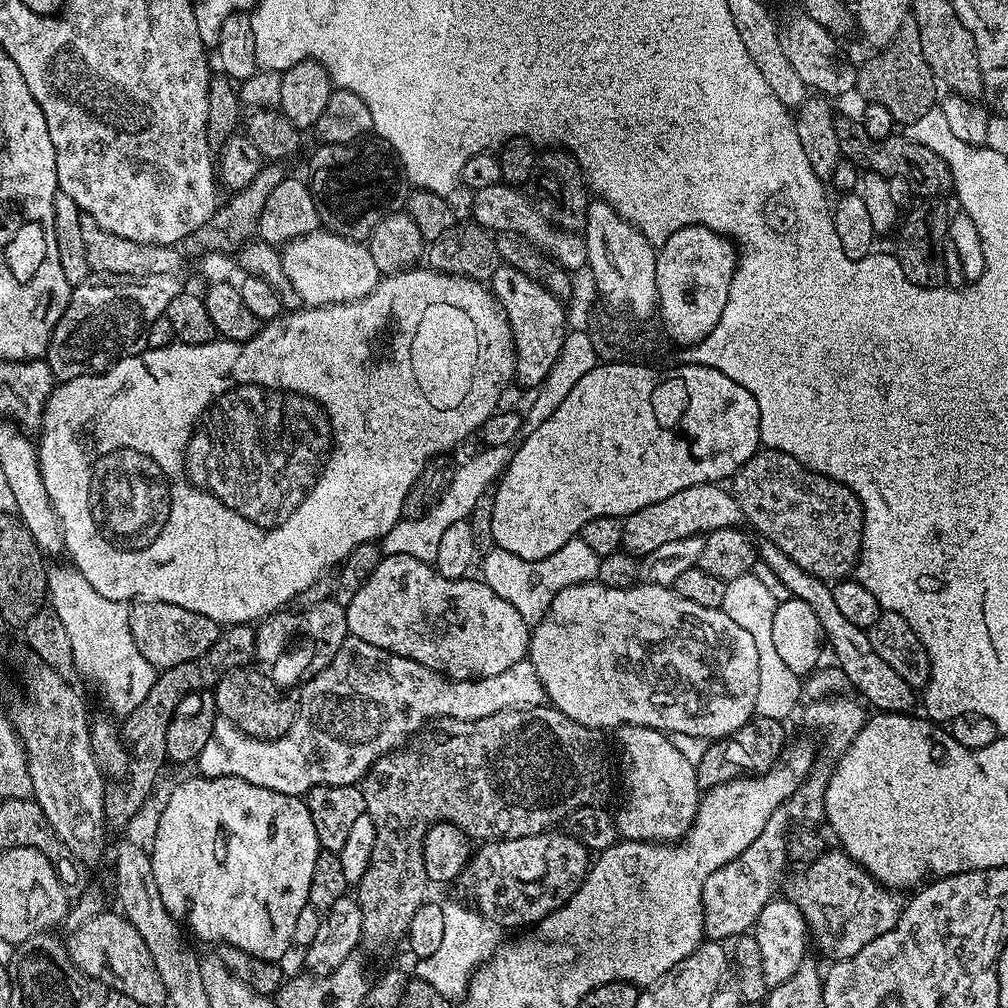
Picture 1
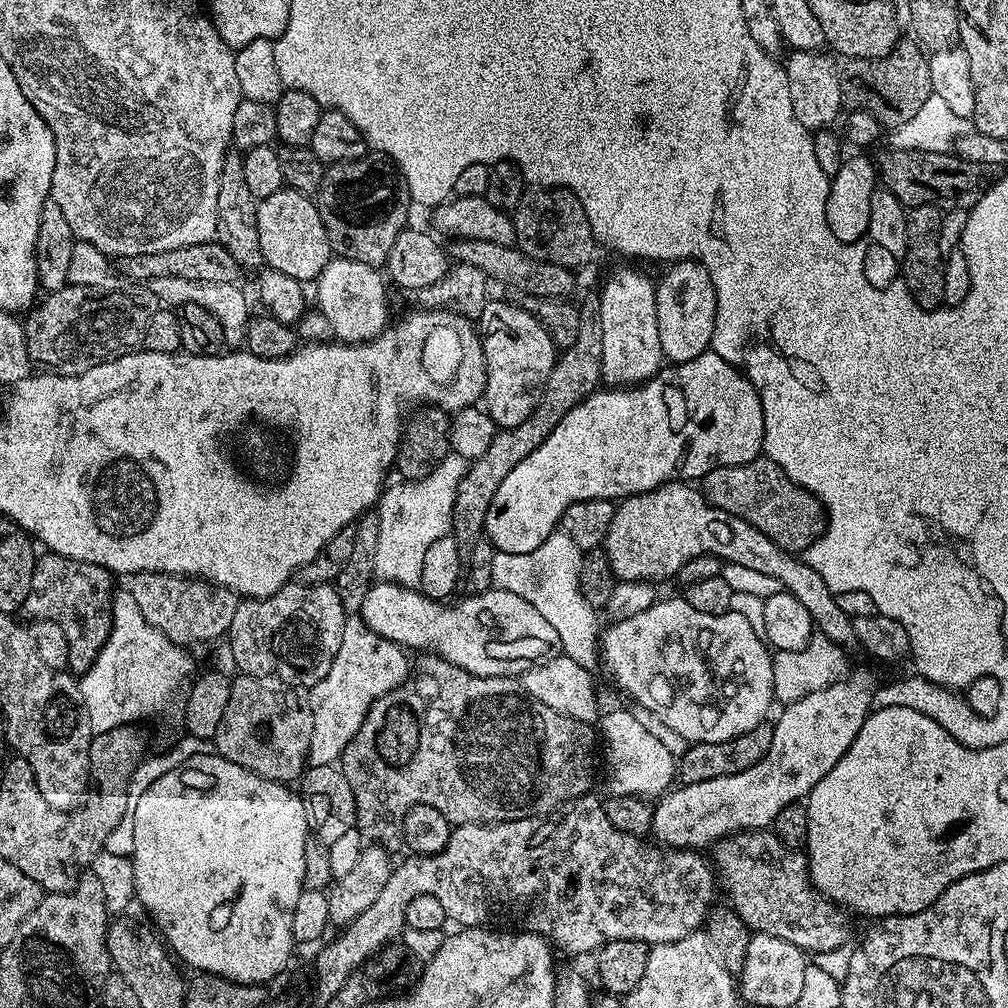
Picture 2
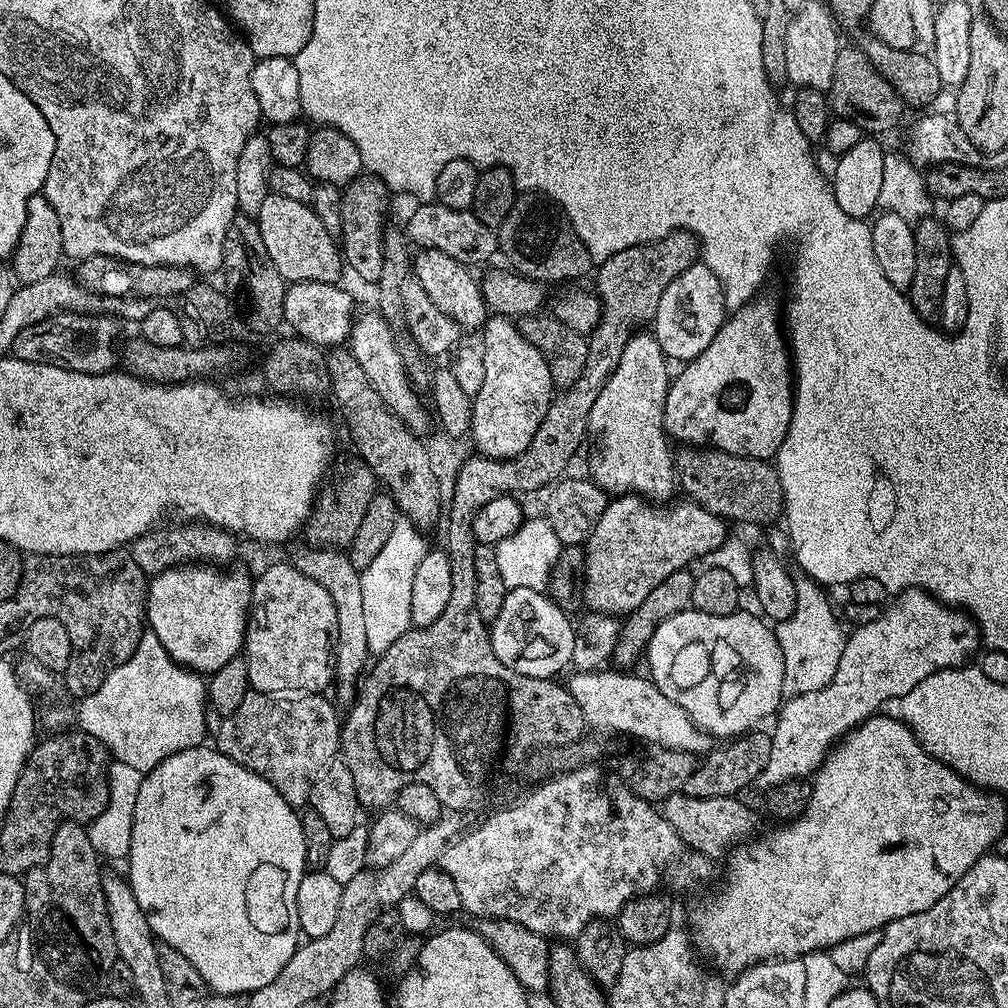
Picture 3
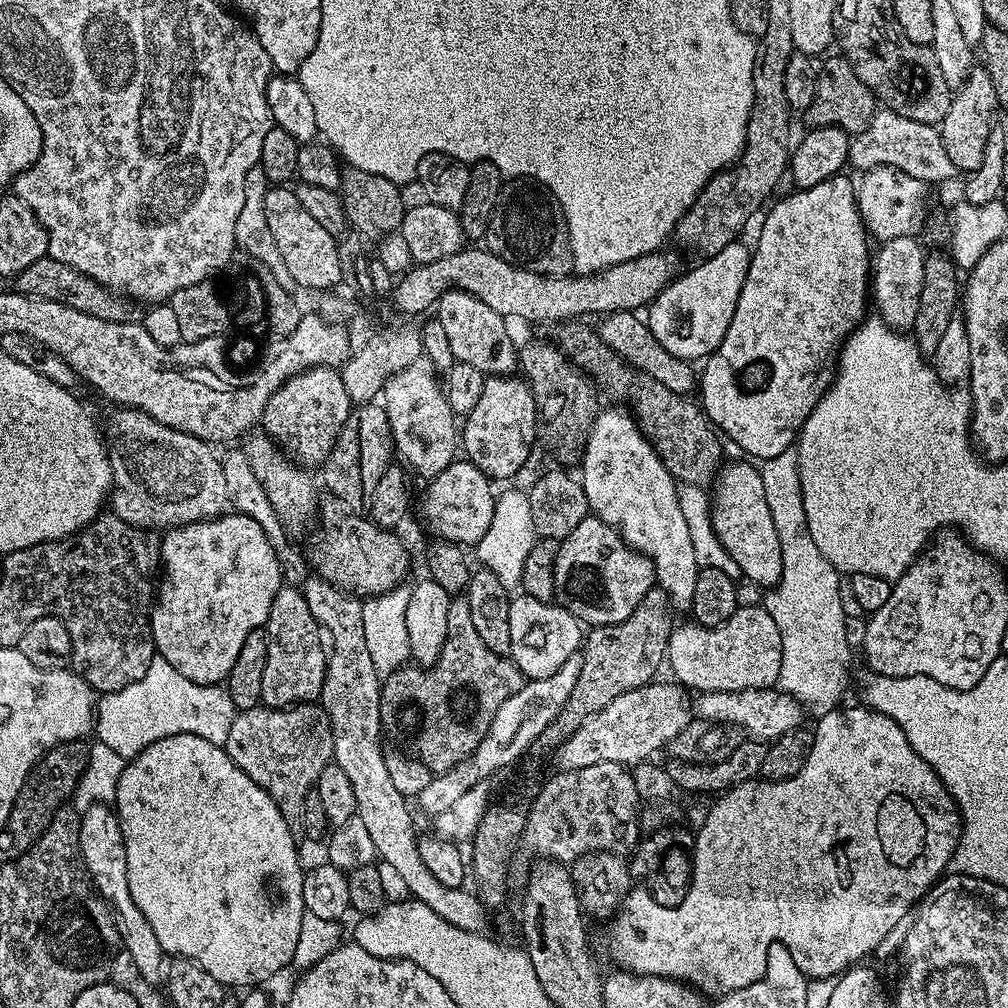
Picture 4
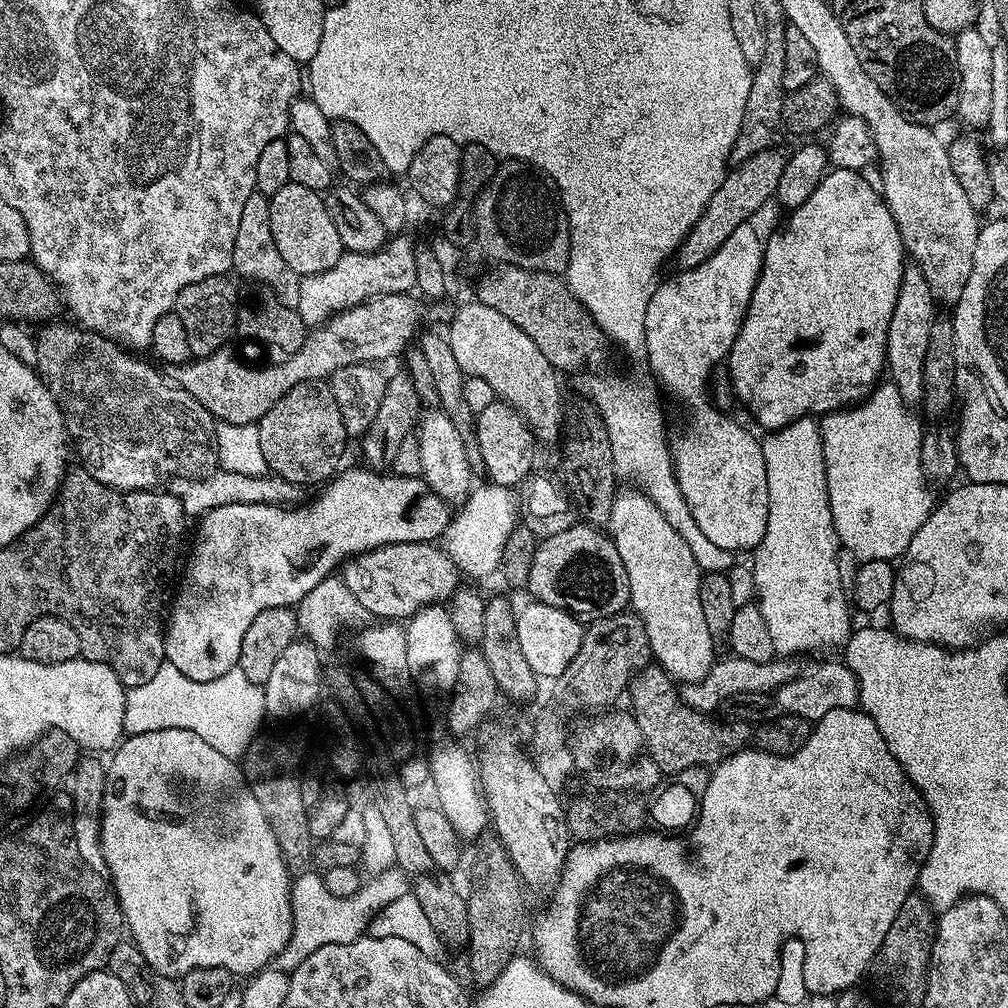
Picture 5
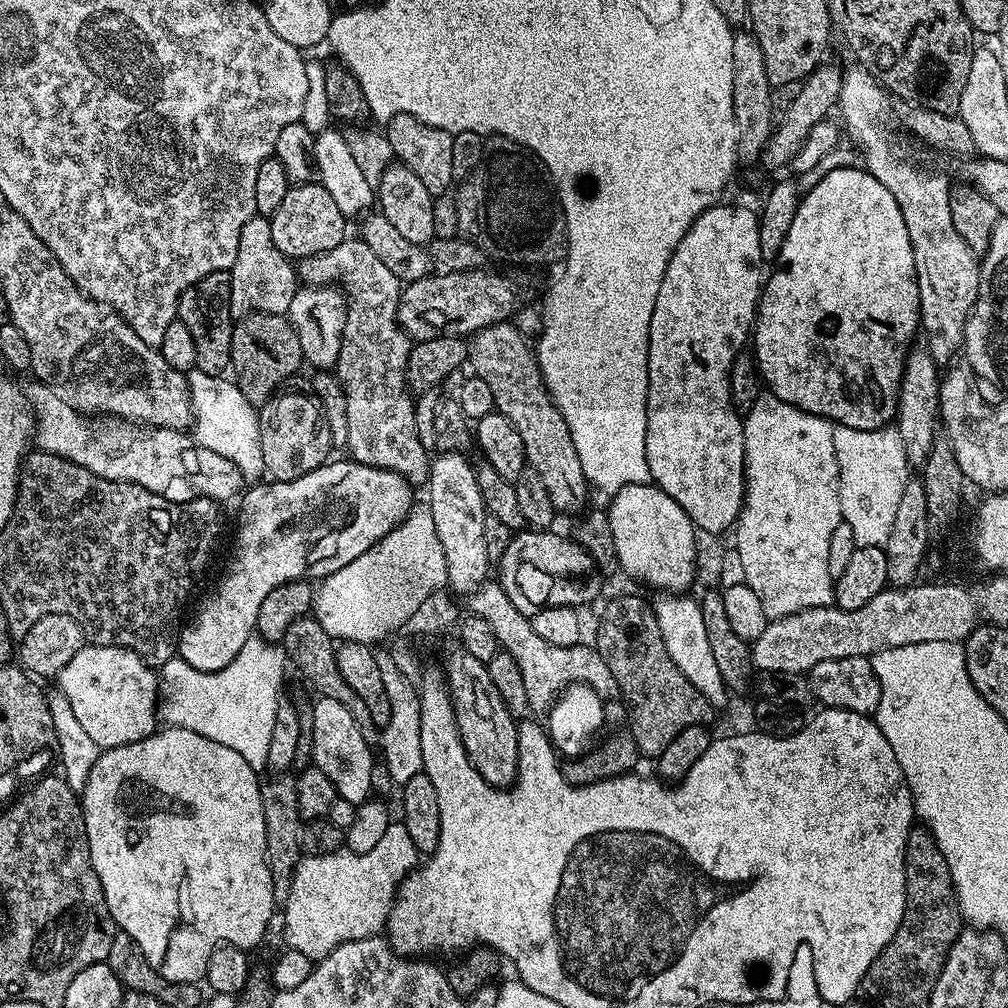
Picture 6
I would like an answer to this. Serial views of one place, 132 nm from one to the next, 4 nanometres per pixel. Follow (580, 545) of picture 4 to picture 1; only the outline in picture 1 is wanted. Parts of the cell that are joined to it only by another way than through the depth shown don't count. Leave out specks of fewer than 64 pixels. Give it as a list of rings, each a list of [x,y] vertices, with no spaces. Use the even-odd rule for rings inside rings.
[[[695,484],[686,490],[678,490],[678,494],[670,494],[670,498],[662,498],[662,502],[654,502],[654,506],[642,506],[642,510],[623,517],[623,521],[623,551],[639,558],[650,554],[650,550],[658,550],[658,546],[666,542],[678,542],[678,538],[704,536],[714,530],[741,527],[745,518],[727,487]],[[765,543],[763,547],[762,563],[770,566],[770,570],[774,570],[774,574],[778,574],[778,578],[782,578],[789,597],[806,602],[810,606],[810,610],[814,610],[814,615],[818,618],[824,631],[827,647],[829,649],[832,647],[832,656],[836,659],[833,660],[835,667],[840,668],[842,674],[846,674],[849,685],[853,689],[857,688],[861,692],[859,695],[869,705],[873,704],[873,709],[881,712],[911,713],[913,711],[912,703],[915,700],[917,703],[918,700],[917,693],[878,655],[874,650],[874,645],[870,643],[867,631],[851,624],[839,612],[829,581],[819,580],[814,574],[802,570],[790,558],[786,558],[786,554],[782,554],[782,550],[778,550],[778,546]]]

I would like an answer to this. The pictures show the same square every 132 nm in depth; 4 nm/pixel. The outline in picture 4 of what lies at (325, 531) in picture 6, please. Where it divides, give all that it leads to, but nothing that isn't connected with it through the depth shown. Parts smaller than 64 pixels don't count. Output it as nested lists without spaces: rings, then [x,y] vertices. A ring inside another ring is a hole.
[[[457,458],[449,468],[431,477],[427,484],[420,512],[424,515],[425,526],[433,532],[432,536],[456,545],[476,546],[494,518],[497,497],[488,477],[482,476],[467,459]],[[233,510],[228,515],[218,516],[215,519],[194,521],[192,524],[187,524],[184,527],[169,528],[163,533],[160,542],[162,579],[158,584],[158,599],[152,606],[152,637],[156,643],[158,655],[166,658],[166,662],[170,662],[170,666],[174,666],[174,670],[178,670],[178,674],[190,678],[190,682],[220,684],[221,682],[227,681],[234,662],[238,662],[238,653],[242,651],[242,642],[246,642],[249,634],[263,629],[267,625],[270,606],[274,602],[277,594],[280,593],[282,587],[282,581],[280,581],[282,560],[278,555],[278,550],[276,554],[276,548],[272,545],[272,540],[268,536],[271,535],[269,535],[265,528],[258,526],[258,522],[254,522],[254,518],[245,516],[239,510]]]

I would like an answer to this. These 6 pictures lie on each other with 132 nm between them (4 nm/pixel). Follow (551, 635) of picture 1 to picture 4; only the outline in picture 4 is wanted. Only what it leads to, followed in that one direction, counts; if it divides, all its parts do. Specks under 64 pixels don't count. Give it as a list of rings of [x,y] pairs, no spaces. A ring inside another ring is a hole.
[[[762,606],[756,608],[737,607],[735,614],[717,628],[704,628],[698,623],[688,622],[684,629],[674,636],[674,652],[680,655],[680,664],[672,668],[677,681],[696,694],[706,692],[741,692],[771,688],[779,681],[782,670],[782,634],[774,626],[774,618]]]

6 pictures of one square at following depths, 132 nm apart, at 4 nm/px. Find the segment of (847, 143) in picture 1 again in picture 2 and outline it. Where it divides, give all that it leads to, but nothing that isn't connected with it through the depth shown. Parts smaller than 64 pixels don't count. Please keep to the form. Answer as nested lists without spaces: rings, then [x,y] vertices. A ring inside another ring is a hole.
[[[891,151],[882,153],[878,158],[875,157],[874,163],[883,187],[896,195],[904,203],[905,209],[933,204],[945,213],[956,209],[971,210],[990,187],[989,169],[985,165],[964,160],[951,151]]]

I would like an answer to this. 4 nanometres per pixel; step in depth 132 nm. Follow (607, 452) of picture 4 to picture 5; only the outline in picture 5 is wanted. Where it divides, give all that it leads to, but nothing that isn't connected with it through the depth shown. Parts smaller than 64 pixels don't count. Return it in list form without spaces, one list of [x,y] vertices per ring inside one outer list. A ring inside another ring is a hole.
[[[632,486],[613,495],[606,531],[612,537],[618,558],[622,558],[626,570],[631,611],[640,616],[646,626],[651,659],[673,681],[693,684],[706,678],[718,659],[718,653],[712,649],[714,634],[706,627],[706,617],[702,615],[702,569],[686,538],[670,526],[666,514],[658,510],[649,496]]]

